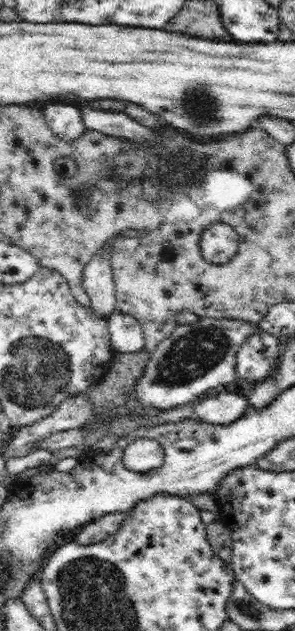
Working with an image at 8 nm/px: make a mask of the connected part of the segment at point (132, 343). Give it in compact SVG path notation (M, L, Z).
M116 312L109 323L110 343L115 352L137 352L144 348L144 332L134 319Z

